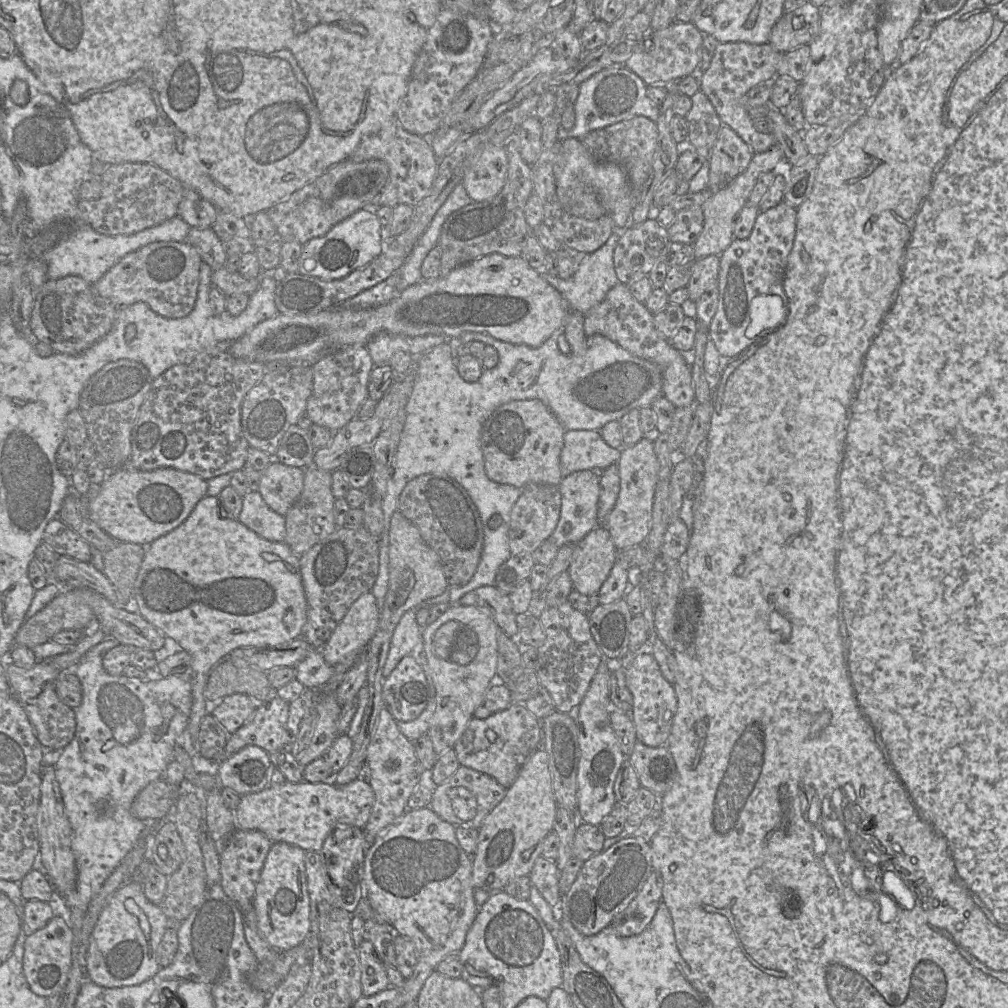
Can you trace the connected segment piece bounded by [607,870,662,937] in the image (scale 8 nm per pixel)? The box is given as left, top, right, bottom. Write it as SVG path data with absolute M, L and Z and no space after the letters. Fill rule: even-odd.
M652 870L635 899L611 921L610 928L619 937L631 937L643 932L654 918L662 901L662 879Z

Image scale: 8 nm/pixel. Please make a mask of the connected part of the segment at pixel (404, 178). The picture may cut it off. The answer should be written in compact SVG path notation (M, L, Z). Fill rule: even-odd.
M392 123L377 133L366 137L349 157L351 161L383 160L389 168L389 178L381 193L373 200L372 209L399 204L418 205L429 193L438 168L437 157L429 140Z

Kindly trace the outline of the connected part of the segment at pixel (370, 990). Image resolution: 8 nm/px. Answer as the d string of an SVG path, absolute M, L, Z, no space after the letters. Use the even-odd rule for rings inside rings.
M363 940L358 947L363 996L369 997L390 987L387 974L371 942Z

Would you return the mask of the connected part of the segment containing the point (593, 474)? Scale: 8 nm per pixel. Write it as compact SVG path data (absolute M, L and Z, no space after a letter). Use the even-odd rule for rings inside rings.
M476 332L463 333L459 338L464 345L480 341L493 347L499 356L498 364L492 369L483 369L478 381L468 383L458 373L457 361L453 359L447 342L418 357L415 366L415 381L405 407L405 421L393 459L393 475L388 481L386 494L382 500L384 529L389 531L391 517L398 510L401 492L408 482L420 475L446 474L460 483L470 495L483 523L484 545L479 564L471 580L461 587L450 588L450 603L460 603L460 599L465 594L479 587L495 586L498 569L512 555L509 548L508 523L513 505L518 500L522 490L509 484L496 483L488 478L485 472L480 441L482 426L497 407L511 401L539 399L566 429L564 446L560 456L563 476L559 484L561 492L560 519L553 534L548 538L557 547L561 547L567 543L577 544L590 531L599 526L597 511L600 494L600 472L613 464L617 464L621 455L621 449L610 447L602 439L600 430L611 421L619 421L633 409L651 407L656 399L663 396L662 374L659 367L650 361L635 356L603 335L589 336L586 352L581 356L564 355L559 350L554 335L537 348L503 342L490 335ZM494 514L499 514L503 519L498 528L488 526L488 521ZM565 524L571 526L569 533L564 532Z

